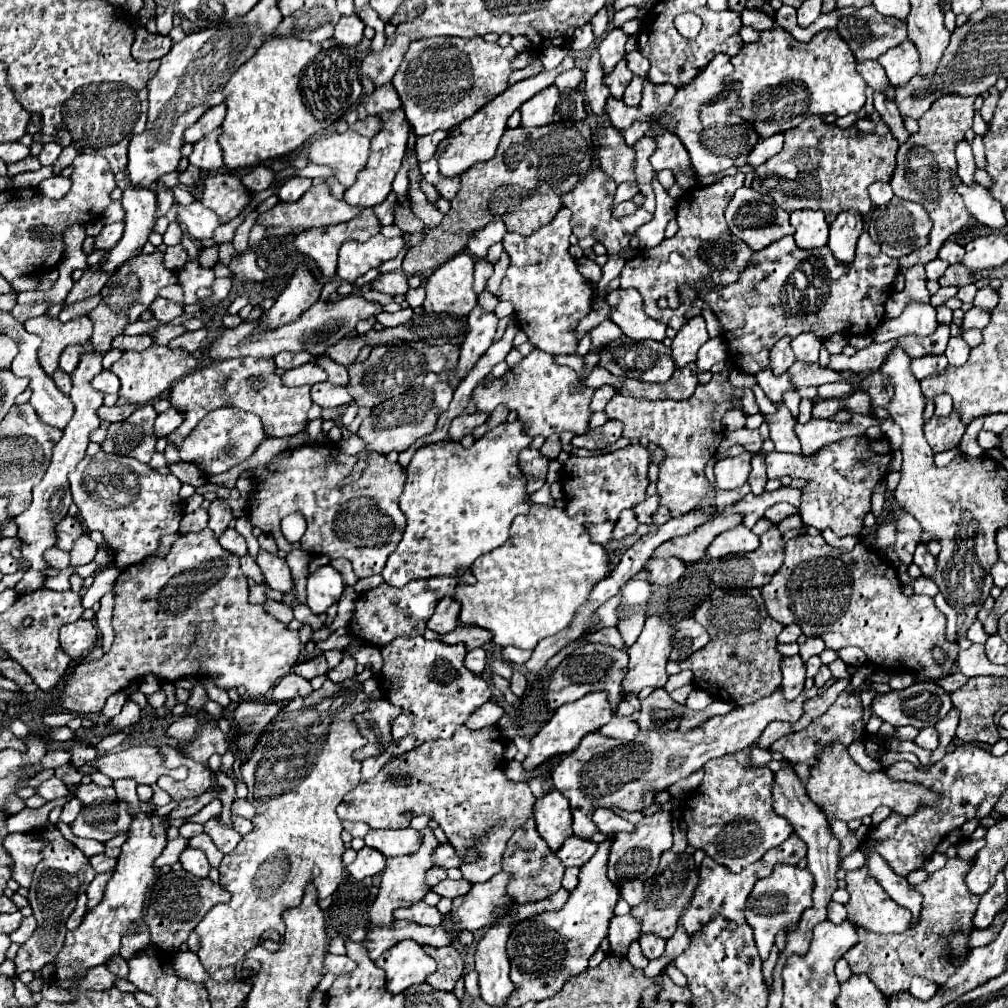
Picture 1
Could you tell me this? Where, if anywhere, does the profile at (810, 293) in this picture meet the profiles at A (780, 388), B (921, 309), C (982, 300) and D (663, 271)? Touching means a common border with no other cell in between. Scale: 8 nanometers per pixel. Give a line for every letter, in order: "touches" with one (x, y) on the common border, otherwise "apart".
A: touches (762, 369)
B: touches (878, 326)
C: apart
D: touches (725, 284)

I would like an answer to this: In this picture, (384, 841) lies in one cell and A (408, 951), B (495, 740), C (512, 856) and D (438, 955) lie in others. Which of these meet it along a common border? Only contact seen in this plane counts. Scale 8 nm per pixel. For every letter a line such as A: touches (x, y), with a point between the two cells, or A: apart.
A: apart
B: touches (390, 828)
C: apart
D: apart

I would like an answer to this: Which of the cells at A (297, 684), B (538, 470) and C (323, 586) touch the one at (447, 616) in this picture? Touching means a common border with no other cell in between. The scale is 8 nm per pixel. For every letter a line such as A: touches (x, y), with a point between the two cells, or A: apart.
A: apart
B: apart
C: apart

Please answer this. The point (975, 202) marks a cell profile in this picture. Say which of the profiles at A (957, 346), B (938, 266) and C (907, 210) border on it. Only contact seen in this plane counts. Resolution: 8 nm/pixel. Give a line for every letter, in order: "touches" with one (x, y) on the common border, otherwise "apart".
A: apart
B: apart
C: apart

